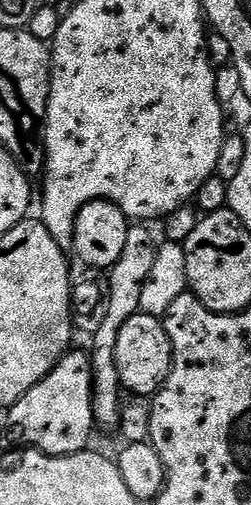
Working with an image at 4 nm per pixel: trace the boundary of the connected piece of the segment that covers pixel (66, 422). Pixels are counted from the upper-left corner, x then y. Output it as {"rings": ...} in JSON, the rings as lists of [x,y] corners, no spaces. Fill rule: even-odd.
{"rings":[[[68,353],[51,375],[37,385],[33,394],[35,407],[27,422],[39,430],[38,445],[49,454],[80,454],[92,445],[91,437],[95,434],[94,372],[90,357],[86,353],[75,353]]]}

